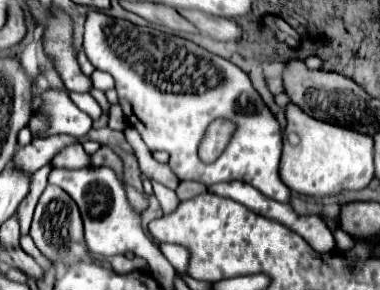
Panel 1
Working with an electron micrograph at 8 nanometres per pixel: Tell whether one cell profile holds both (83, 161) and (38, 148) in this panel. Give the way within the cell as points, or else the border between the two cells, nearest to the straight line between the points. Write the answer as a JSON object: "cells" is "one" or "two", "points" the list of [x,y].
{"cells":"two","points":[[50,164],[51,159],[63,147],[66,147],[67,145],[73,143],[80,143]]}

